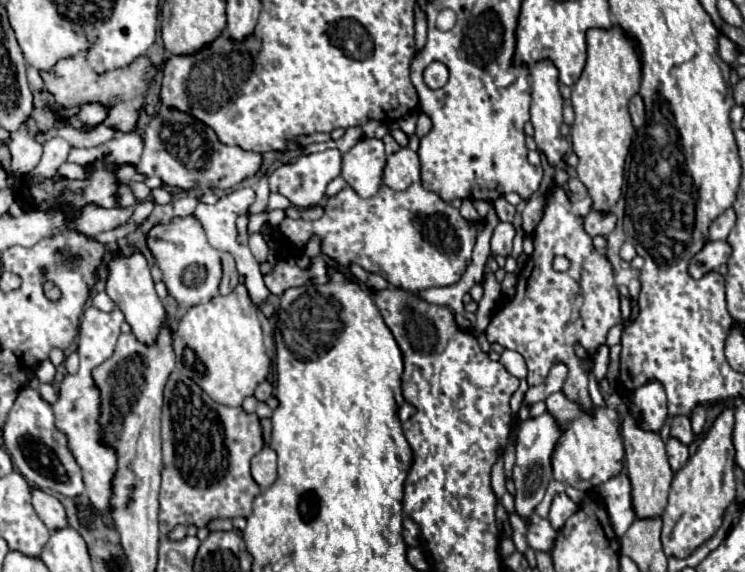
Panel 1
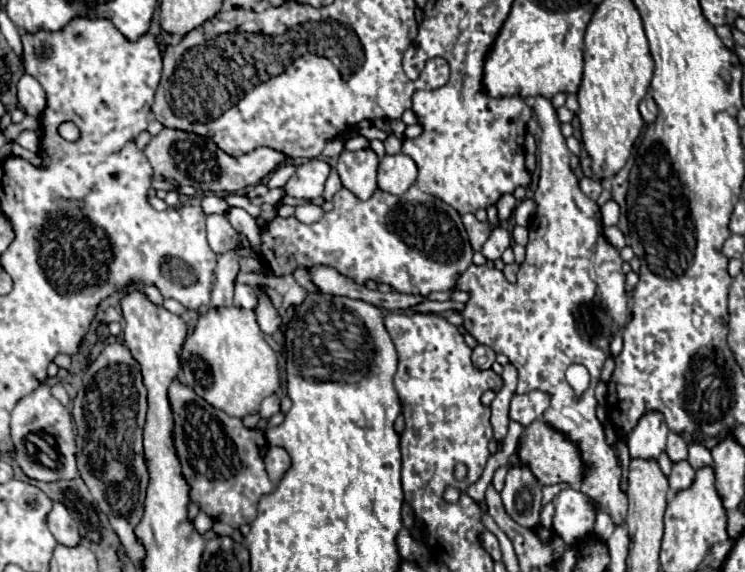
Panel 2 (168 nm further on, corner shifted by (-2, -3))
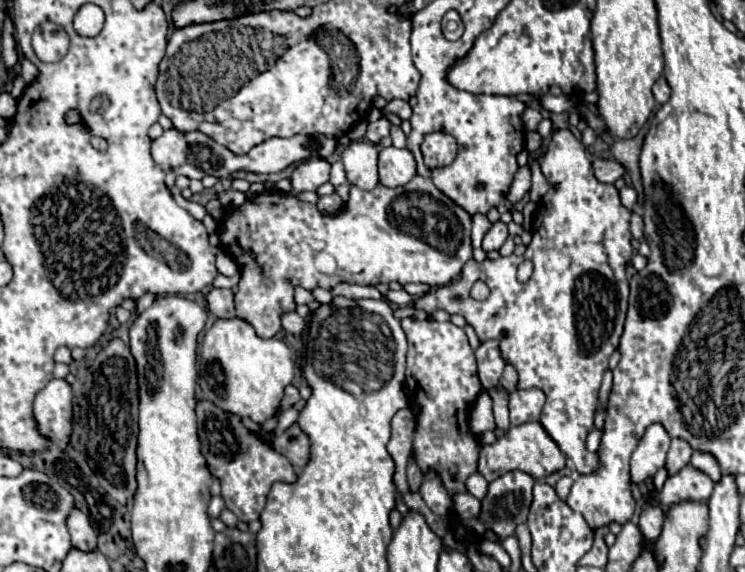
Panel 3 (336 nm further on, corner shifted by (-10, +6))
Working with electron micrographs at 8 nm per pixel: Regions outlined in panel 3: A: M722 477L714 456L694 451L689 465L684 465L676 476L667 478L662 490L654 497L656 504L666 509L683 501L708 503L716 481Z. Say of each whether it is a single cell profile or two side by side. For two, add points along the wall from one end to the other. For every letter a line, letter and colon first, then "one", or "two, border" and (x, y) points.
A: two, border (689, 465), (704, 472), (714, 482)

